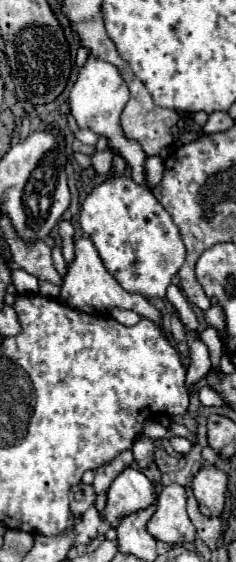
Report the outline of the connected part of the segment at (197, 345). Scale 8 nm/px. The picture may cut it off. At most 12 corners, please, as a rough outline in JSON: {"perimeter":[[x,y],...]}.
{"perimeter":[[200,338],[190,342],[192,364],[186,384],[194,386],[208,374],[208,348]]}

